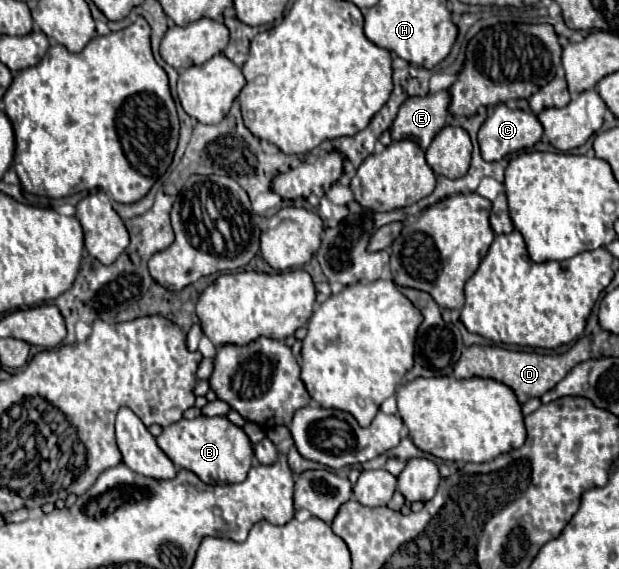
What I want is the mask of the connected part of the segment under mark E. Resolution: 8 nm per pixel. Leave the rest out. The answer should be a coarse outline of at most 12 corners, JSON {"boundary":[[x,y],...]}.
{"boundary":[[450,94],[408,98],[390,128],[424,150],[446,126]]}

